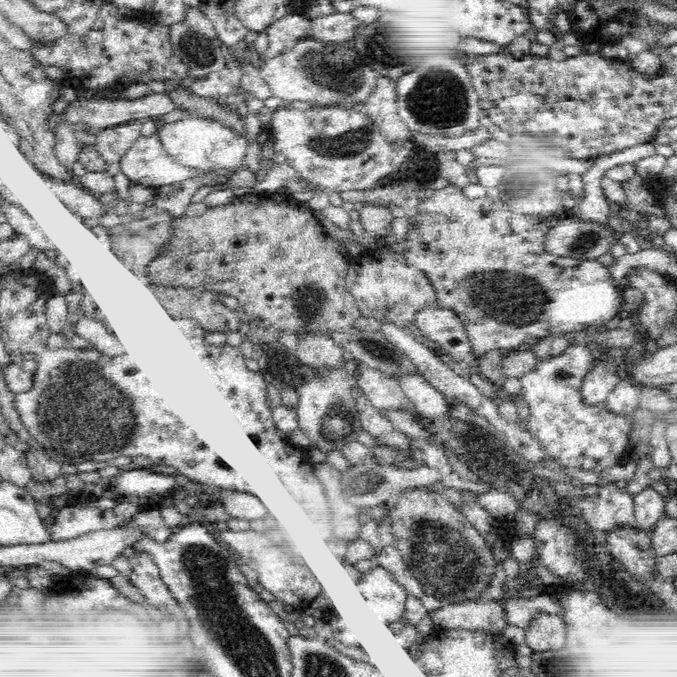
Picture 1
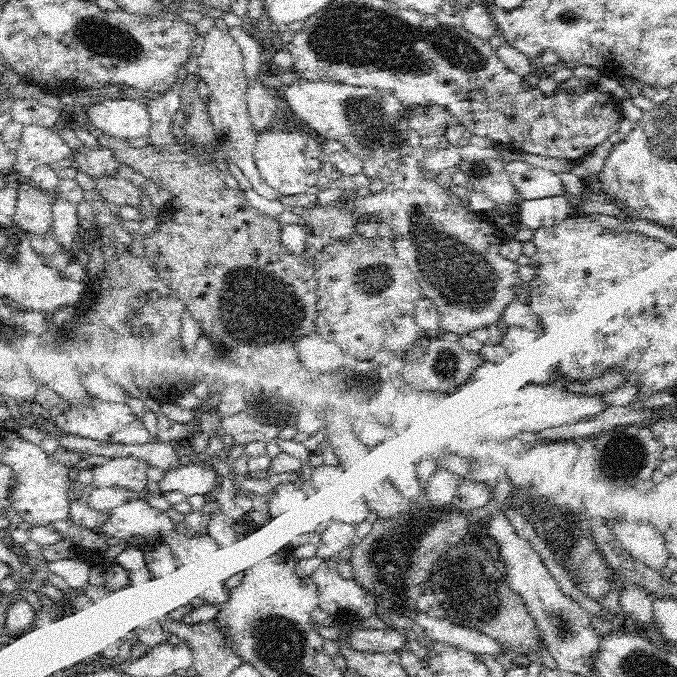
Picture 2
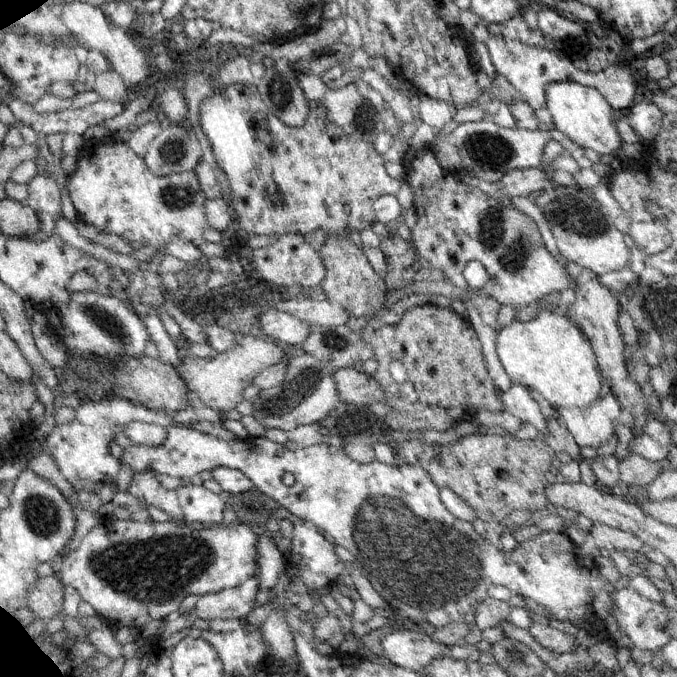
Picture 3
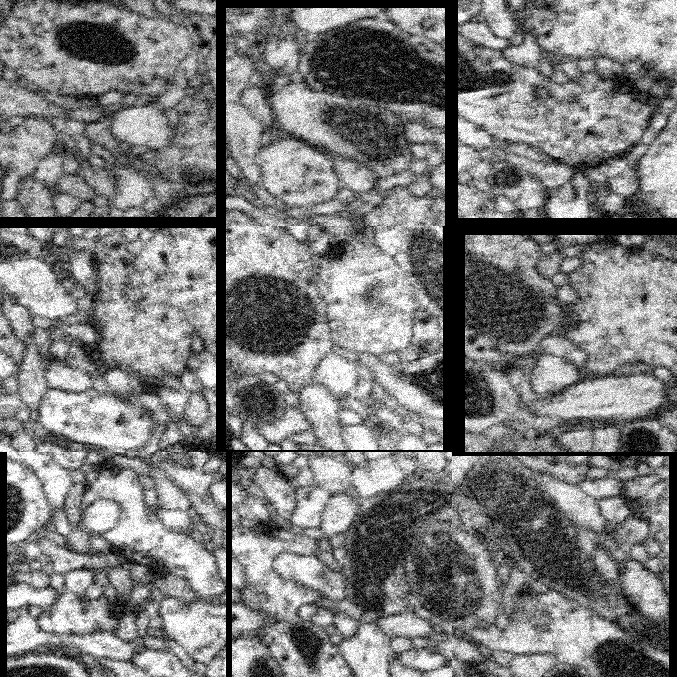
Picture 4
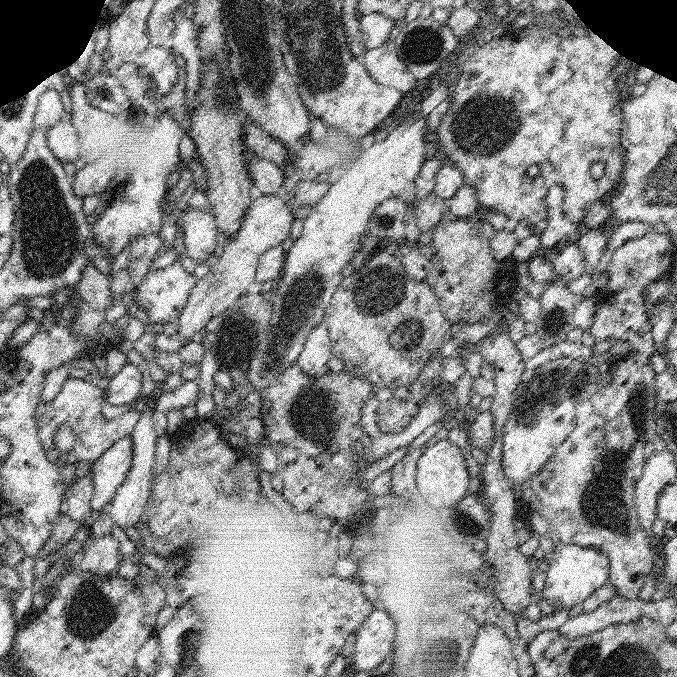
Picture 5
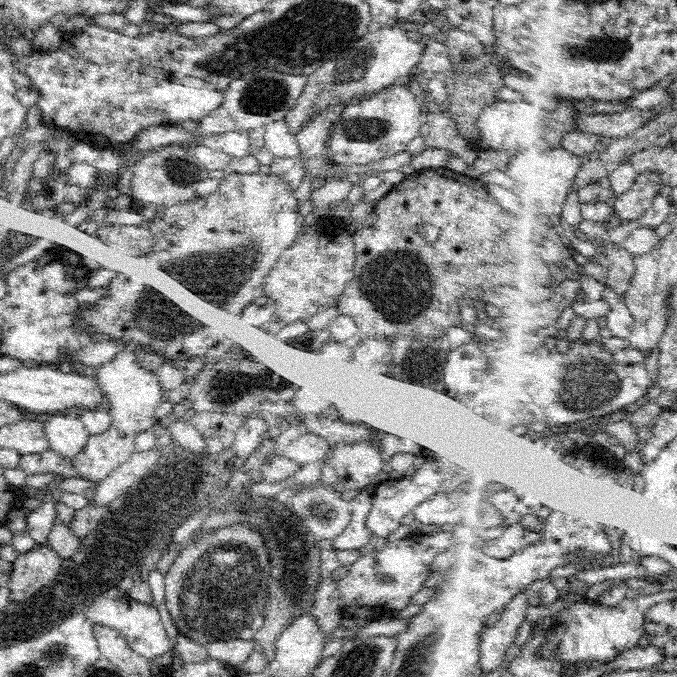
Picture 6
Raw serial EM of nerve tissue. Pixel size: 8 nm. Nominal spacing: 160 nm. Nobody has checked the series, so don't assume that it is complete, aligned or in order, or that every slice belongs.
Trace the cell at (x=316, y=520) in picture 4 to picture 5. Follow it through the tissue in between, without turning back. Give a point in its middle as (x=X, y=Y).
(x=161, y=296)

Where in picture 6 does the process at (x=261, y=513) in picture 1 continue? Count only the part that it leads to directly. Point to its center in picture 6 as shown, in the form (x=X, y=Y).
(x=444, y=508)

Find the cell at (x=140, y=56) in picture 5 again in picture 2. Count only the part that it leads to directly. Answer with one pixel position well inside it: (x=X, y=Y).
(x=382, y=670)

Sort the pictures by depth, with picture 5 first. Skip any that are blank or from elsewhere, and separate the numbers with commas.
5, 2, 4, 6, 1, 3

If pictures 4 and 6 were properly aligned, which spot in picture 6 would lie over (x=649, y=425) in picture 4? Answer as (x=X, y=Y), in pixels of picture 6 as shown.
(x=31, y=423)

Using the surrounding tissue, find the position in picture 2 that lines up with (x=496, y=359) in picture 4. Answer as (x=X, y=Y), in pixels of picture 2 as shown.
(x=469, y=338)

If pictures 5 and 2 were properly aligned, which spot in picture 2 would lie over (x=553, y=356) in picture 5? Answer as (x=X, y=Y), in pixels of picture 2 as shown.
(x=440, y=144)

